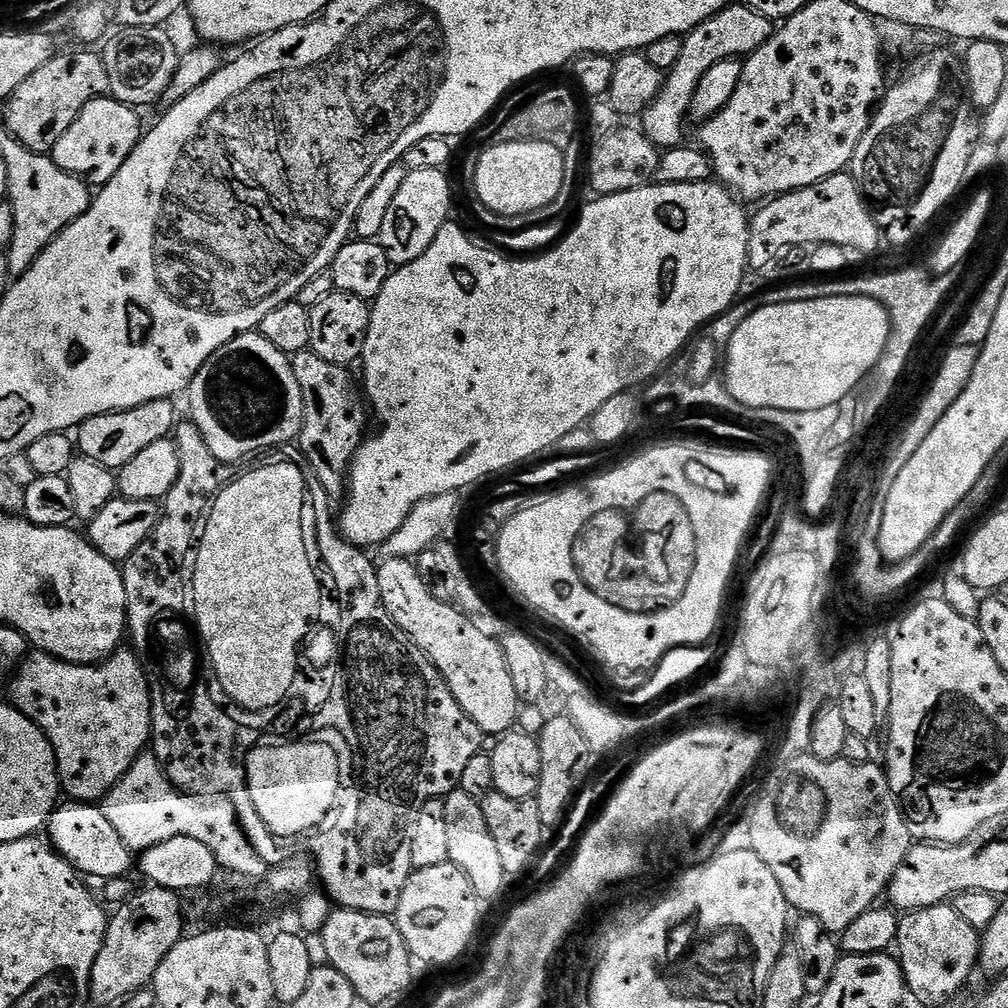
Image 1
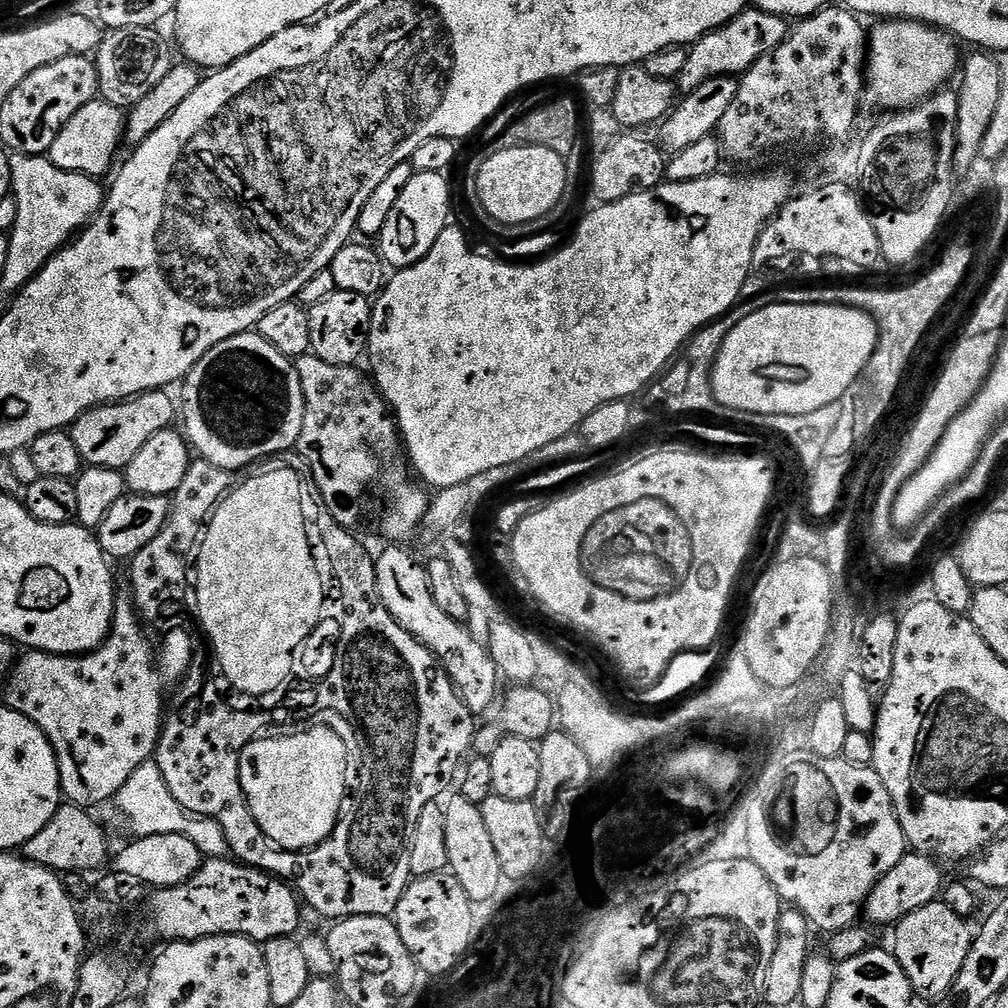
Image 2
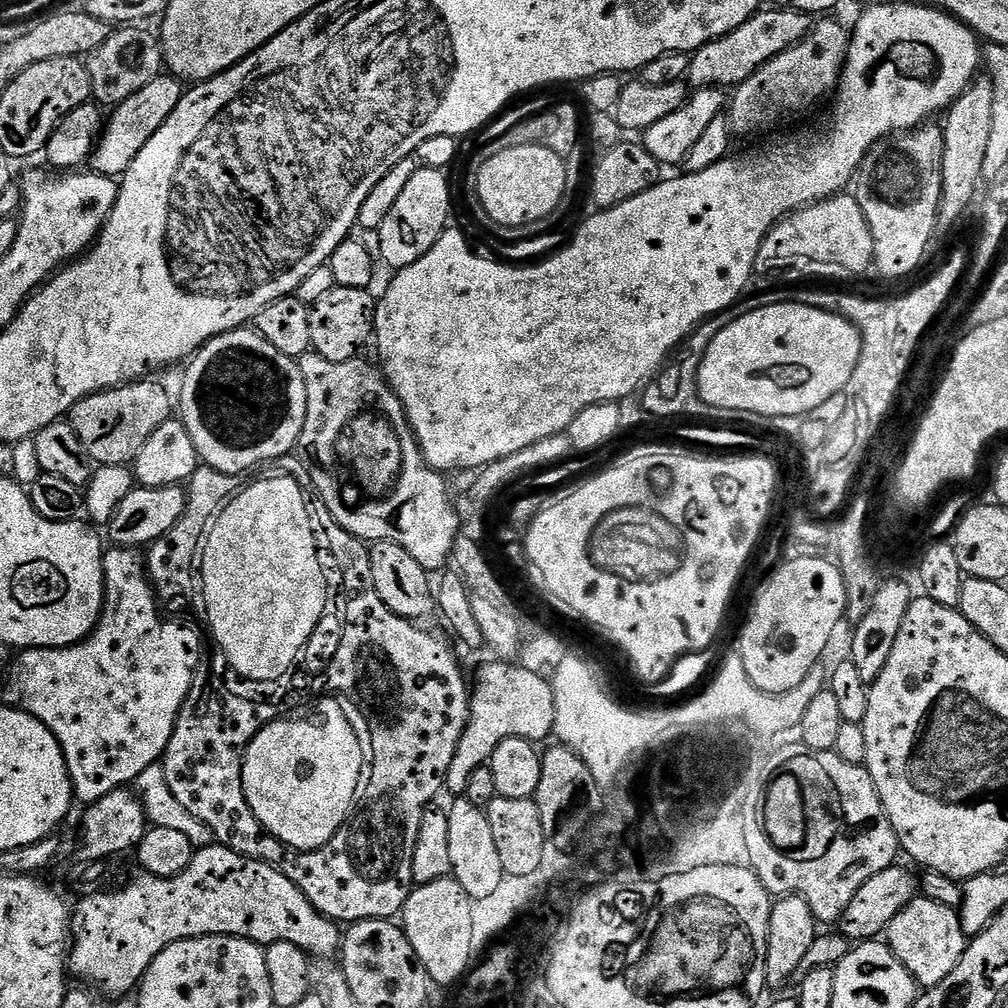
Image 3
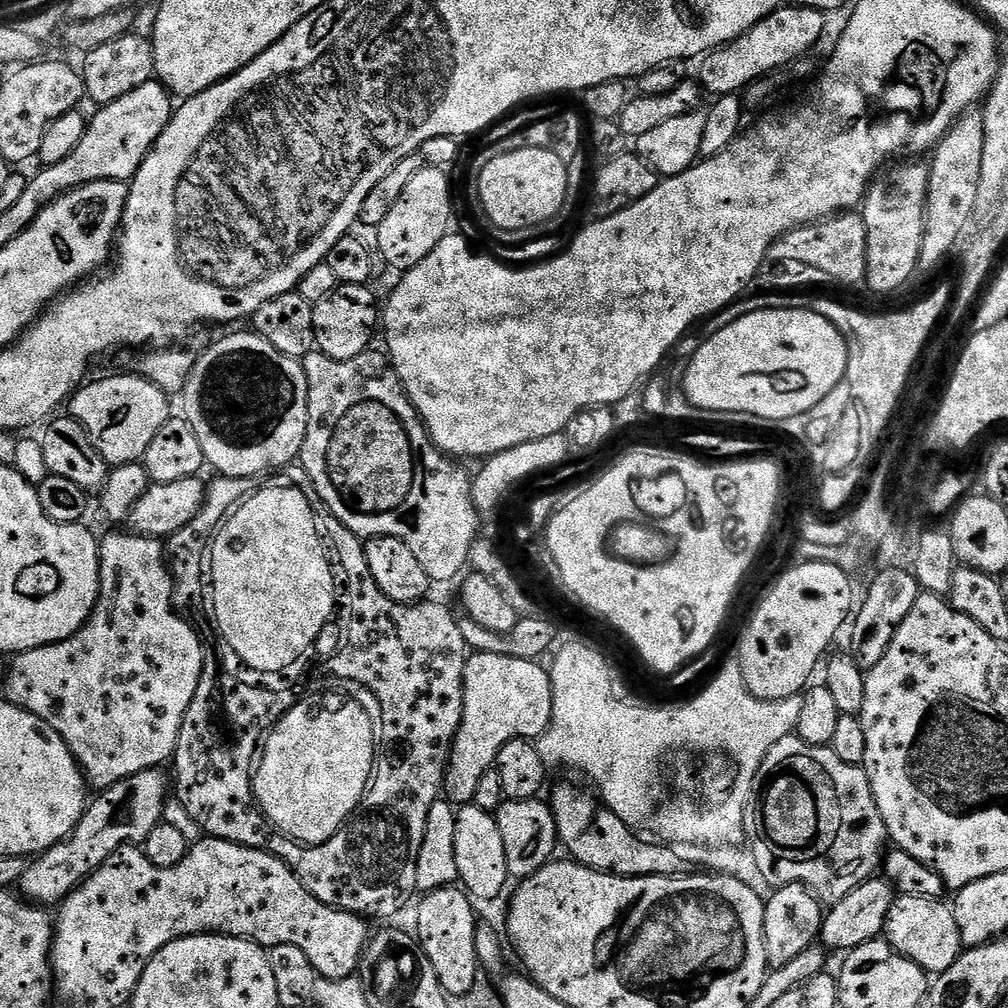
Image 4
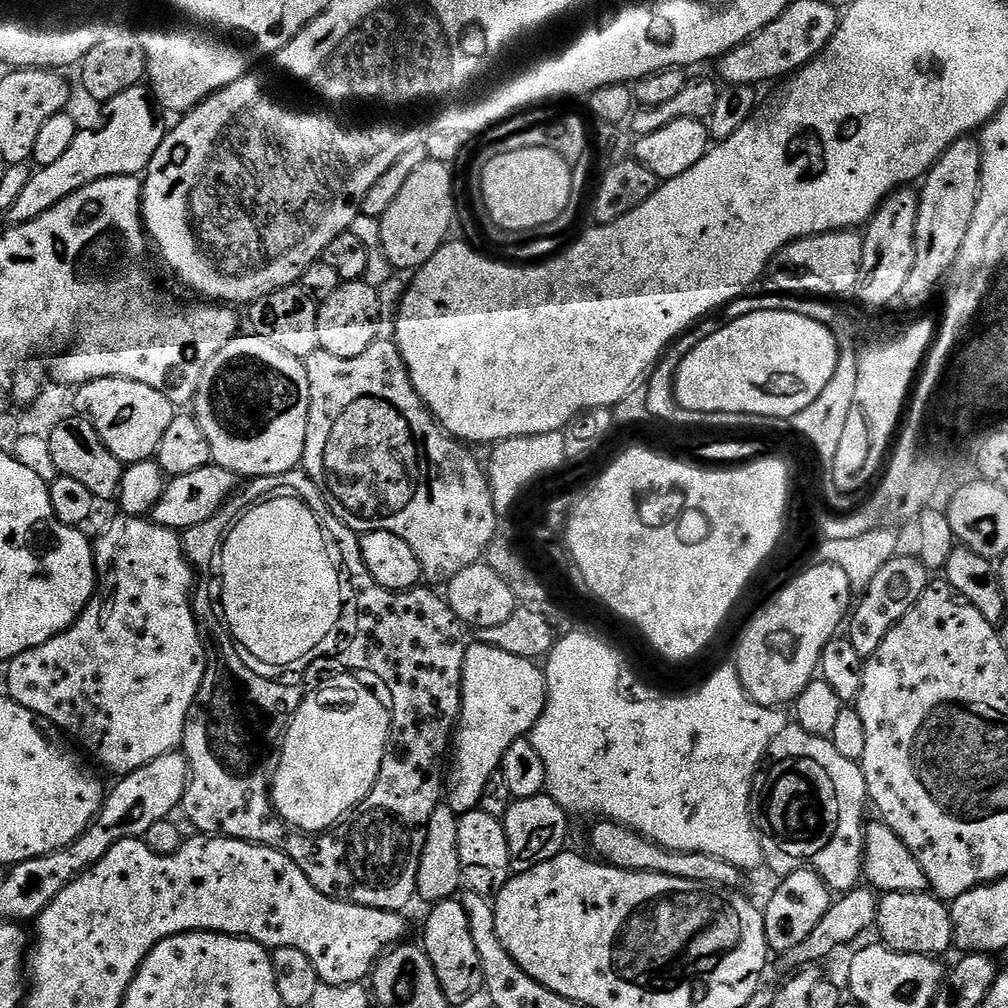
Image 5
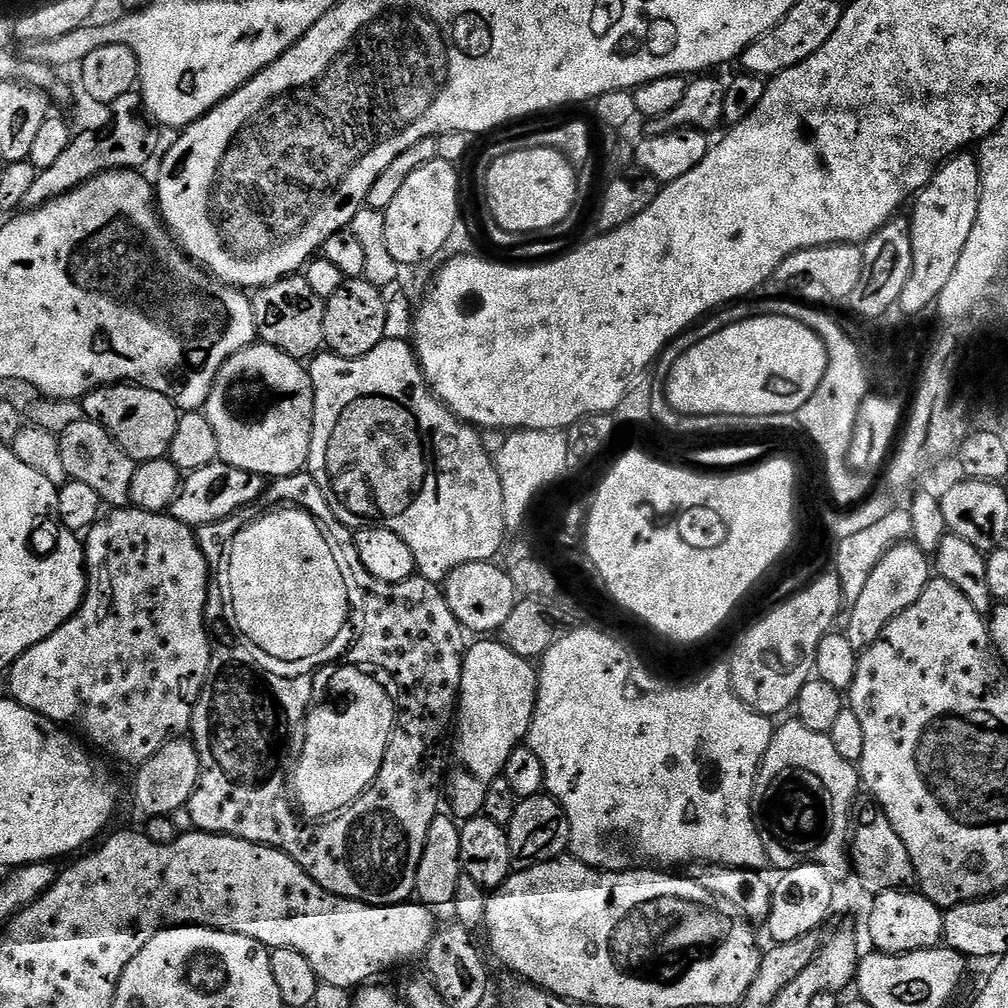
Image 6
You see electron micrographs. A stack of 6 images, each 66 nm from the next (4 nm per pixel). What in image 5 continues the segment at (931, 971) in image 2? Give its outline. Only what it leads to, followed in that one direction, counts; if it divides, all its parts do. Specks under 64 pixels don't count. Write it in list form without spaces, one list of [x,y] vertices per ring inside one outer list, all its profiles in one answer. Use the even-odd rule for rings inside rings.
[[[885,892],[879,897],[876,907],[875,931],[880,931],[879,939],[884,947],[893,952],[905,952],[911,956],[943,957],[943,952],[953,947],[953,927],[949,905],[935,894],[919,892],[918,894],[898,894],[897,892]]]

